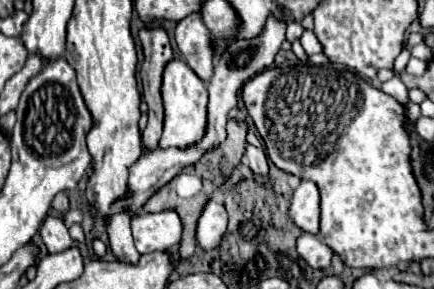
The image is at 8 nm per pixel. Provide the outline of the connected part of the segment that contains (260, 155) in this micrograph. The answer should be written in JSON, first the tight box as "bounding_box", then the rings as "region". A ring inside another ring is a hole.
{"bounding_box":[245,146,269,176],"region":[[[247,146],[247,152],[245,152],[247,160],[249,160],[249,168],[259,174],[259,176],[269,176],[269,160],[267,160],[267,154],[265,150],[261,148],[255,148],[255,146]]]}

